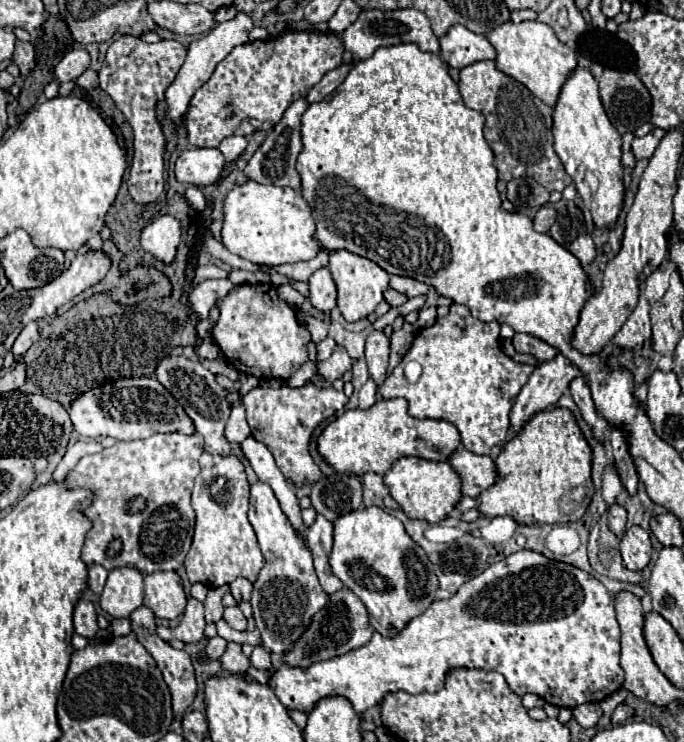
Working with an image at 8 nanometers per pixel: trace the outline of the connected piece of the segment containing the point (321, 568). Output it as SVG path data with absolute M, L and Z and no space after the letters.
M318 515L314 525L306 533L306 545L314 555L314 567L324 591L330 595L342 589L344 585L340 583L340 579L336 579L336 575L332 575L332 569L328 565L328 555L332 551L332 523Z

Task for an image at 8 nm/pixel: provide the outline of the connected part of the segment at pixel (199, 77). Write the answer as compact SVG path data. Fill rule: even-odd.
M238 13L234 19L226 21L226 23L218 23L206 37L200 37L196 41L192 41L188 45L188 55L186 55L186 61L184 65L180 67L176 79L168 85L168 91L164 93L166 95L166 105L168 105L168 119L174 123L174 125L180 125L186 111L188 111L188 103L192 99L192 95L196 93L196 89L200 89L212 75L214 67L236 47L236 45L244 45L248 43L248 33L250 29L254 27L254 21L250 19L250 15L246 13Z

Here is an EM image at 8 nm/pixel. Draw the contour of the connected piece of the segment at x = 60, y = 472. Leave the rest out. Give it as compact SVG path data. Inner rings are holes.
M78 441L74 443L72 447L68 447L68 451L64 453L60 465L56 467L56 471L52 473L52 479L50 481L62 481L66 477L66 473L84 457L84 455L90 455L90 453L98 453L102 451L100 443L98 441Z

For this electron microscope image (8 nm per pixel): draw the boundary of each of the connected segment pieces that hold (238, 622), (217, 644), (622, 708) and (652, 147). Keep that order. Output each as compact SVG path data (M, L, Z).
M226 607L224 619L226 619L226 623L228 623L232 629L246 631L246 617L242 615L242 611L240 611L238 607Z
M212 637L210 639L210 643L206 645L206 657L208 659L218 659L218 657L222 657L222 653L226 651L226 645L228 645L228 641L226 639L222 639L222 637Z
M620 703L620 705L616 707L614 715L612 715L612 723L614 723L614 725L618 725L618 723L622 723L622 721L630 719L632 715L634 715L634 709L632 709L630 705L624 705L624 703Z
M654 127L648 135L644 135L644 137L640 137L640 139L634 139L634 143L632 143L632 151L634 151L634 155L636 155L636 159L650 159L652 157L652 153L656 151L656 147L658 147L658 143L662 141L662 137L664 137L664 129L658 129L658 127Z

